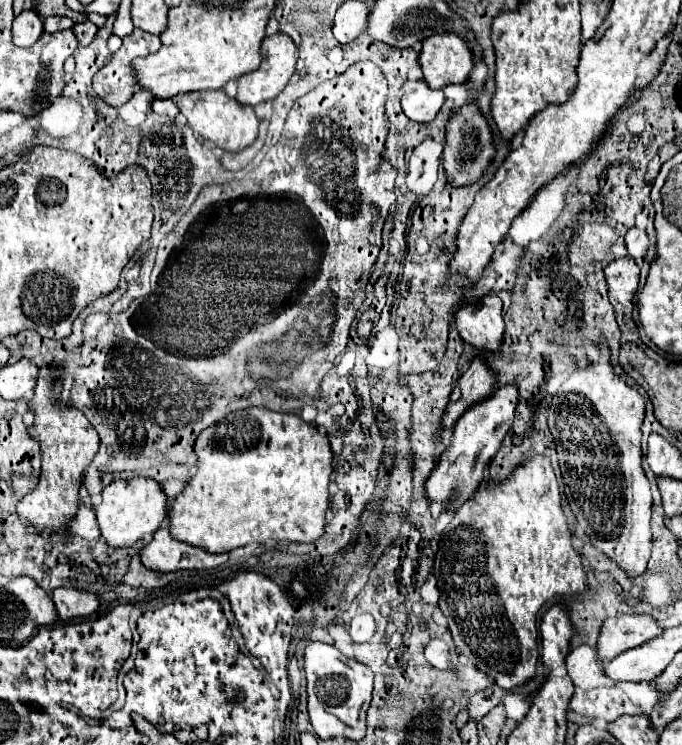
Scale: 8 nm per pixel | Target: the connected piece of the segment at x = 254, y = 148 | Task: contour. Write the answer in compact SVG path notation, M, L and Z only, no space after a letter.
M261 122L261 128L259 128L259 136L257 136L257 140L249 146L249 148L245 148L245 150L241 150L241 152L237 152L237 154L231 154L231 152L225 152L223 156L221 156L221 166L225 168L225 170L241 170L241 168L245 168L253 158L255 158L255 154L261 150L261 146L263 146L263 142L265 142L265 134L267 134L267 126L269 126L269 122Z

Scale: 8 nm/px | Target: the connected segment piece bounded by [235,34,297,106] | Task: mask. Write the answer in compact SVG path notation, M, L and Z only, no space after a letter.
M273 34L267 36L261 44L261 66L255 72L249 72L237 80L237 96L235 100L245 106L257 106L261 102L273 100L289 82L289 78L295 74L295 62L297 62L297 46L293 40L285 34Z

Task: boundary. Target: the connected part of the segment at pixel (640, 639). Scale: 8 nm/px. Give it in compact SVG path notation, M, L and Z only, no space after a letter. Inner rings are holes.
M647 614L617 616L603 622L597 640L597 658L613 660L621 652L641 646L643 642L661 634L657 622Z

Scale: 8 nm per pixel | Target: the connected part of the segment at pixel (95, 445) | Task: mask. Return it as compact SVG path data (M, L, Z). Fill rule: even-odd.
M41 370L35 398L29 402L33 412L37 414L35 424L29 426L29 436L41 444L41 476L39 484L31 494L19 500L17 514L31 526L39 530L39 534L59 534L69 538L69 524L77 514L79 508L79 488L81 488L81 476L93 462L97 450L99 450L99 436L95 428L77 412L75 408L69 408L67 404L55 404L53 402L53 370Z

